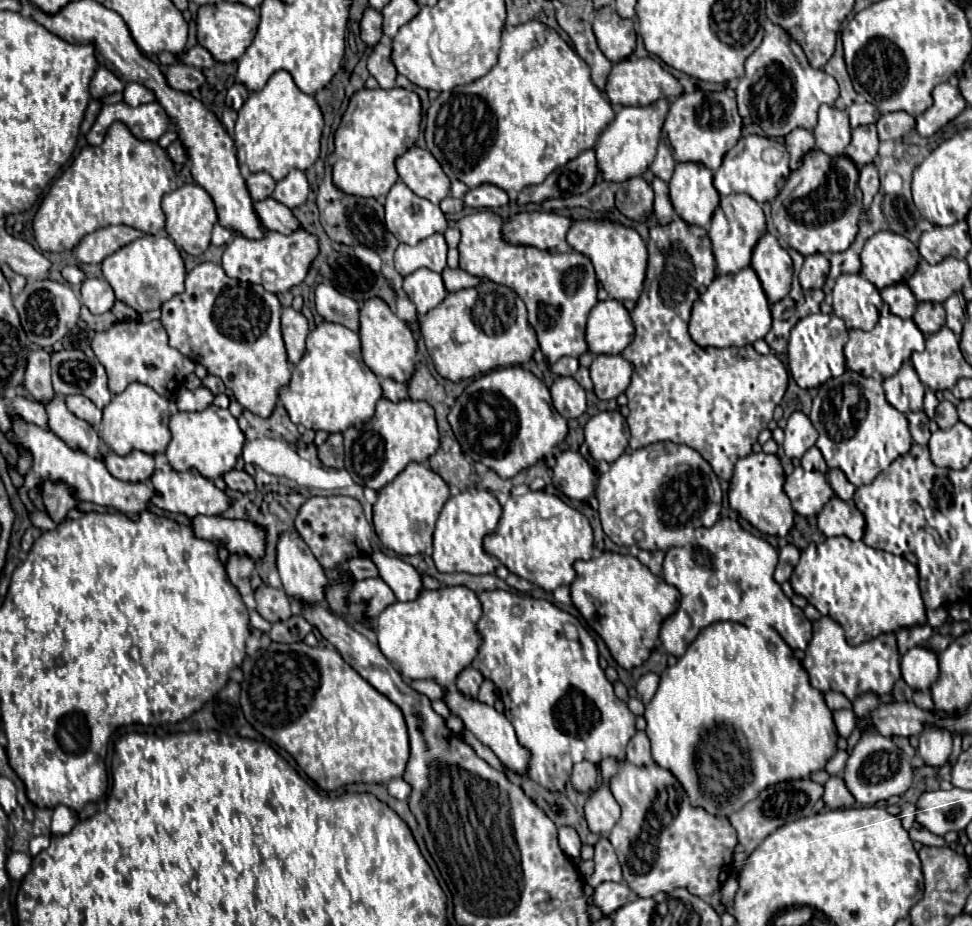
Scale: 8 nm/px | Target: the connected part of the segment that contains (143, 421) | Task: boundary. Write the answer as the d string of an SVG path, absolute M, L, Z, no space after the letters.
M131 383L123 393L113 395L111 403L103 409L103 427L99 435L105 445L119 455L127 455L131 451L143 451L149 455L165 453L167 443L171 441L169 401L157 395L149 385Z

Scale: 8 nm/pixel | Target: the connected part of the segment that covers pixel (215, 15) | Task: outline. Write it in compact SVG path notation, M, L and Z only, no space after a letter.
M221 1L215 5L201 5L197 11L197 41L215 57L217 63L231 63L237 61L251 45L257 25L259 25L257 13L243 3Z

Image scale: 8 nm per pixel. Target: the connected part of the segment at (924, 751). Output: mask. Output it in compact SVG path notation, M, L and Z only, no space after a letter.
M923 729L919 735L919 755L929 767L943 767L951 755L953 737L947 729Z

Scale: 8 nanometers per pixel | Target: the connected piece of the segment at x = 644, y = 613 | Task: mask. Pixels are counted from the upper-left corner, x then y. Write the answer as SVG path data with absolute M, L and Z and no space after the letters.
M601 553L589 561L577 561L577 579L571 585L571 599L587 625L605 641L613 659L623 669L639 667L651 655L659 629L677 609L679 591L653 575L637 557Z

